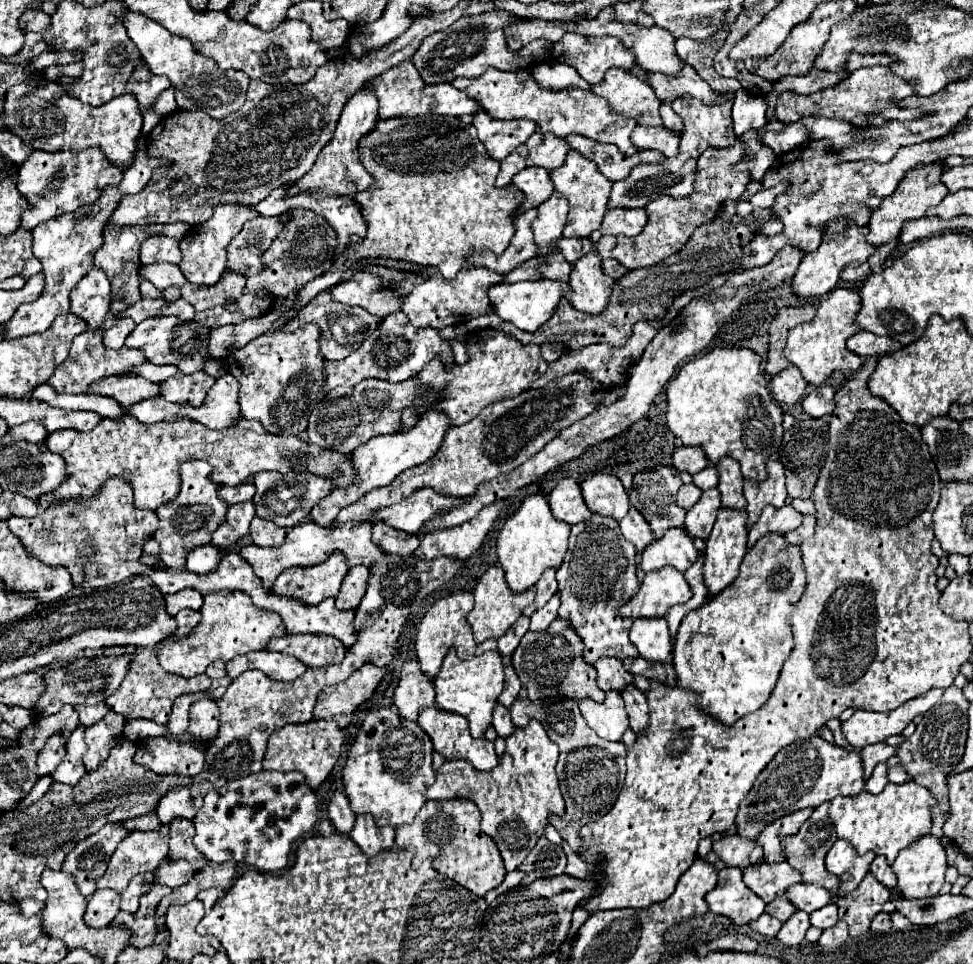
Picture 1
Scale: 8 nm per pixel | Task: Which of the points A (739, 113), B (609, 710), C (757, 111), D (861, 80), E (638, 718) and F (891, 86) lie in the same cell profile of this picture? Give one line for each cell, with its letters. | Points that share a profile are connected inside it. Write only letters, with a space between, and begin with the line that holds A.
A C
B
D F
E

